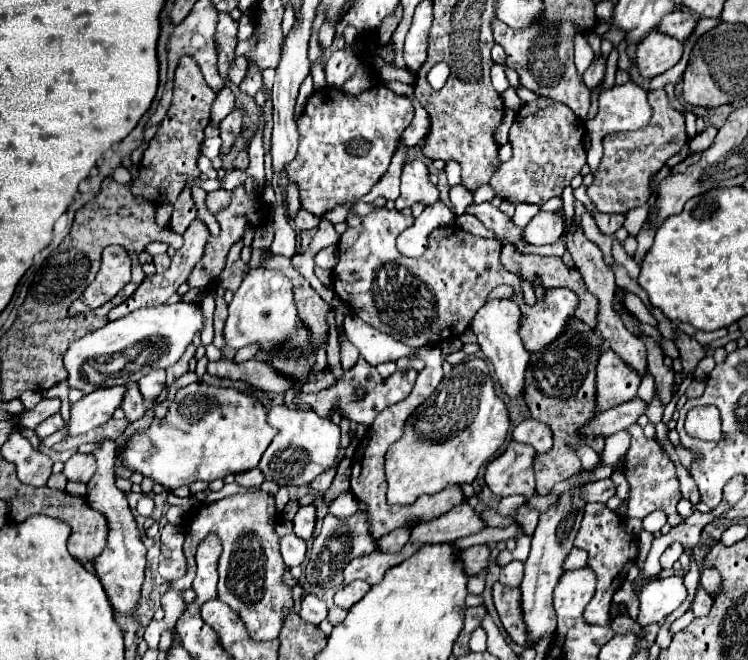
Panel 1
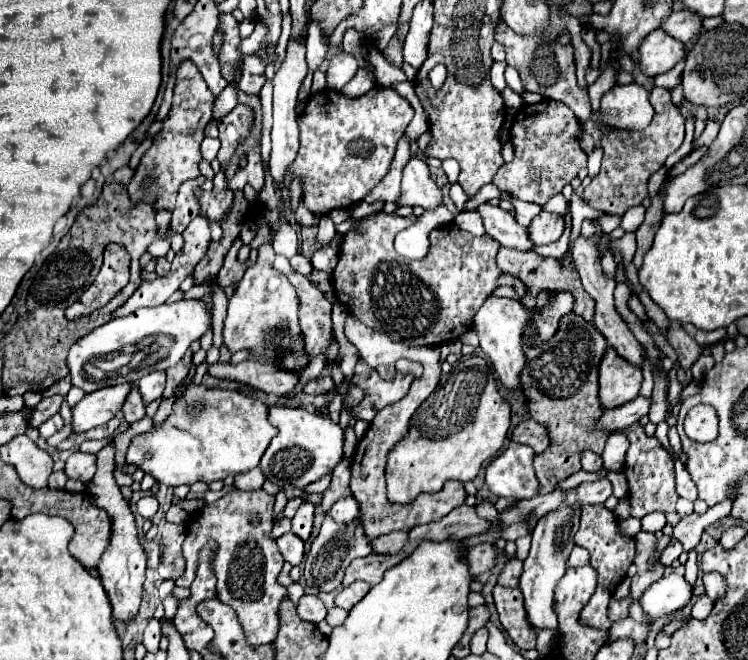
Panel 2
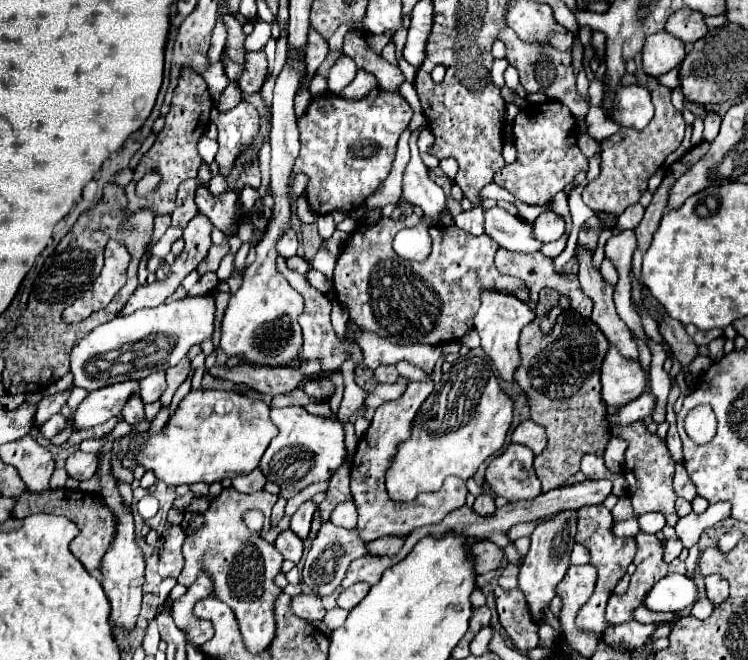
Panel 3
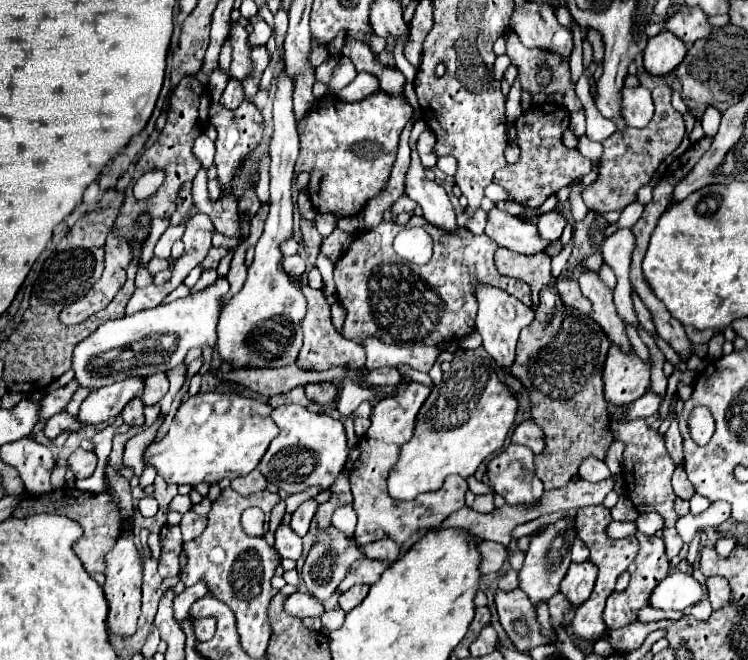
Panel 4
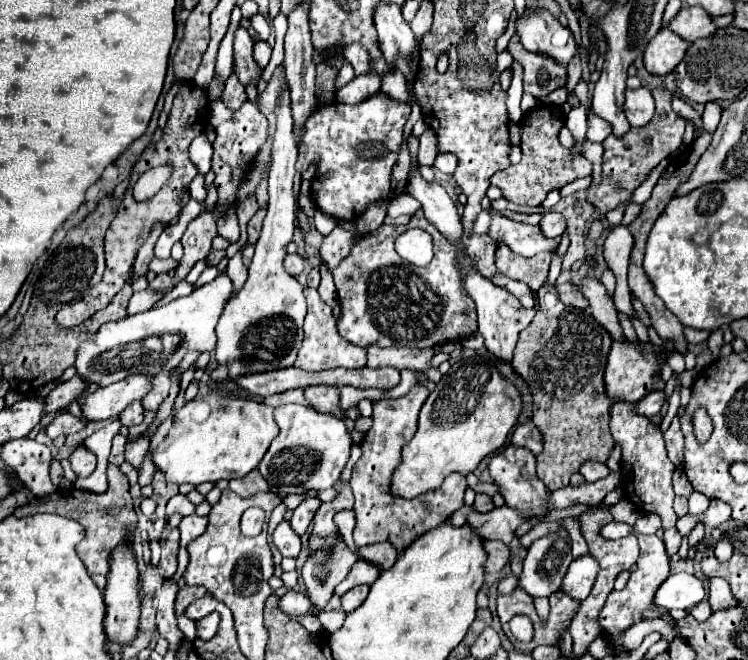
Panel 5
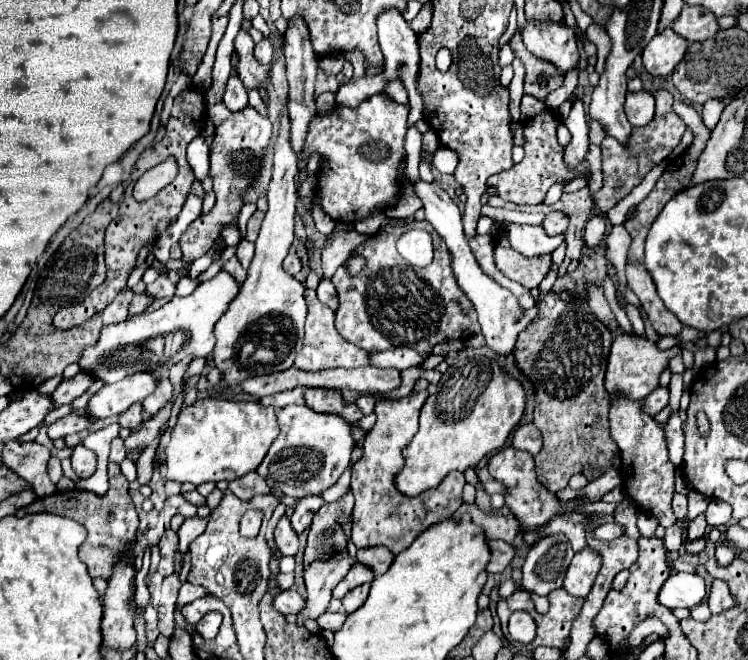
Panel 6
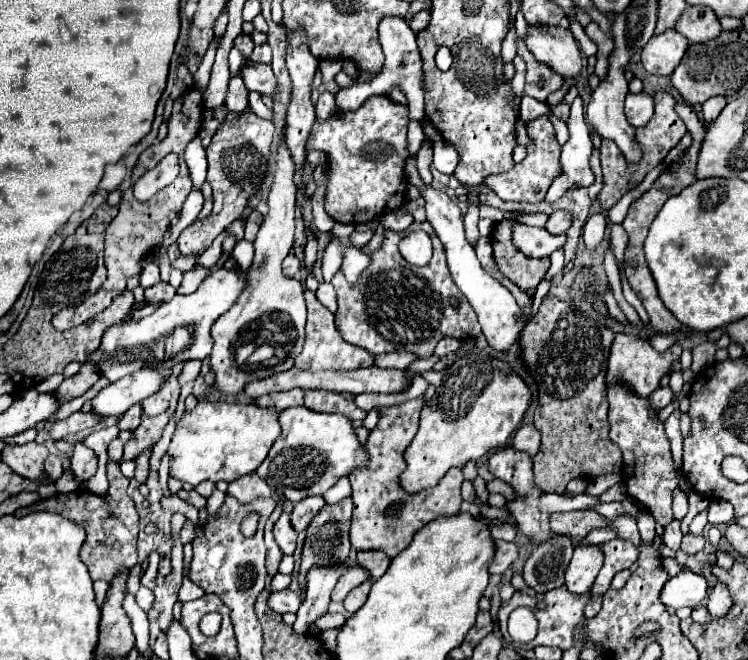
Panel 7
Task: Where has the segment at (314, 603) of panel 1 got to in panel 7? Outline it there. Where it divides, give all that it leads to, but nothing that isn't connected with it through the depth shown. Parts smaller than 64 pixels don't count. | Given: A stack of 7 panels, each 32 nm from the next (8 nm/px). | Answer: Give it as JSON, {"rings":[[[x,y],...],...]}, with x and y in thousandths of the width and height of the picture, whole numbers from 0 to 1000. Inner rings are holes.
{"rings":[[[385,891],[374,894],[374,897],[361,897],[361,903],[358,903],[358,921],[364,921],[372,930],[396,927],[401,915],[404,915],[404,903]]]}

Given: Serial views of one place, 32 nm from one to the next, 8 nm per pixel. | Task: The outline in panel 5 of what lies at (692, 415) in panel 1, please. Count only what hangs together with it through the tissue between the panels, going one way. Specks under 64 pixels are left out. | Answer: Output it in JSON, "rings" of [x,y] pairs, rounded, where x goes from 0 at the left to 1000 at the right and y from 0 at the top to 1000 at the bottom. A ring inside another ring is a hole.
{"rings":[[[930,621],[928,624],[928,652],[930,652],[930,664],[939,670],[944,670],[952,658],[952,639],[944,627],[944,621]]]}

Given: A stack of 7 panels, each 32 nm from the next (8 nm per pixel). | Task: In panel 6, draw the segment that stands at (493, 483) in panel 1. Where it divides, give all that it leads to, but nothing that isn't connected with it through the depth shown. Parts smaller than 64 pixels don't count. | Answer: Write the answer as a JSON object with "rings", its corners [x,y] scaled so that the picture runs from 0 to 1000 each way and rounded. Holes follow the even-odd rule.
{"rings":[[[684,676],[671,679],[668,685],[663,685],[655,697],[652,697],[652,712],[658,718],[658,724],[663,724],[666,730],[671,730],[679,739],[676,748],[676,767],[684,773],[684,779],[693,785],[695,791],[695,803],[698,806],[717,806],[719,800],[730,797],[733,788],[754,773],[770,773],[773,767],[786,764],[786,758],[762,758],[759,764],[743,764],[743,748],[735,748],[727,736],[722,736],[722,730],[717,727],[717,715],[714,715],[714,694],[706,685],[698,682],[687,682]]]}

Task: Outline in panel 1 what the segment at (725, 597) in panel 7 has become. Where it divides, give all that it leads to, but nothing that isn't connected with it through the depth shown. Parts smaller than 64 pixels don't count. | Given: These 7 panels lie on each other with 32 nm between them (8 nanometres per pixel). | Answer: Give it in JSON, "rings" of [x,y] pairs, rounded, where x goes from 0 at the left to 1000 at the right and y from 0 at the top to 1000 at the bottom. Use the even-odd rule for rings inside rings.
{"rings":[[[933,852],[939,861],[939,888],[949,903],[957,903],[957,897],[963,897],[963,870],[957,864],[947,864],[939,858],[939,852]]]}

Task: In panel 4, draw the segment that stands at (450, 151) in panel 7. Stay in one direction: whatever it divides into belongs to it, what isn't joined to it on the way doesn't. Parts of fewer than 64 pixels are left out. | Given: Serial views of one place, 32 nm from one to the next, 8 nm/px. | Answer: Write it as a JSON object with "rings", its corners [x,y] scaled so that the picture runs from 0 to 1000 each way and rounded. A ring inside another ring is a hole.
{"rings":[[[591,236],[591,239],[586,239],[583,255],[588,255],[599,267],[607,267],[607,261],[610,261],[610,239],[607,236]]]}

